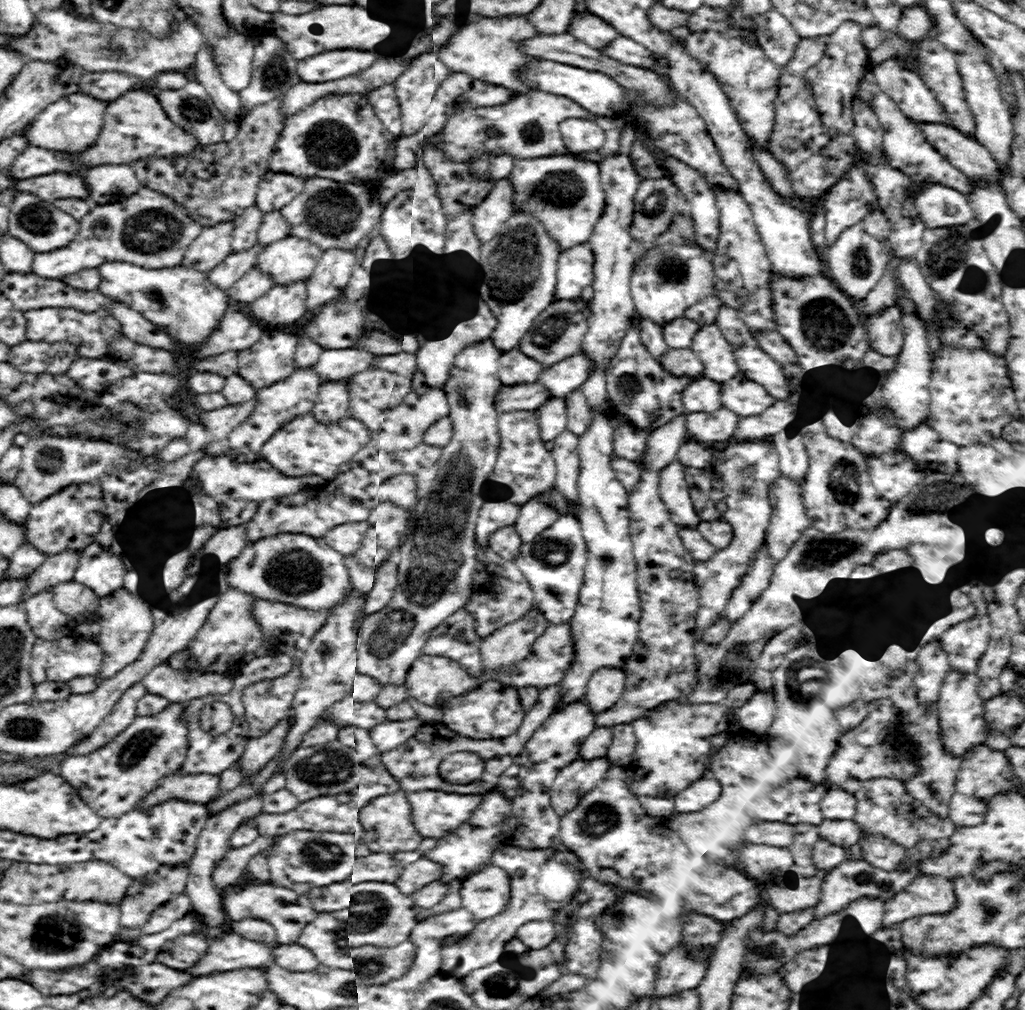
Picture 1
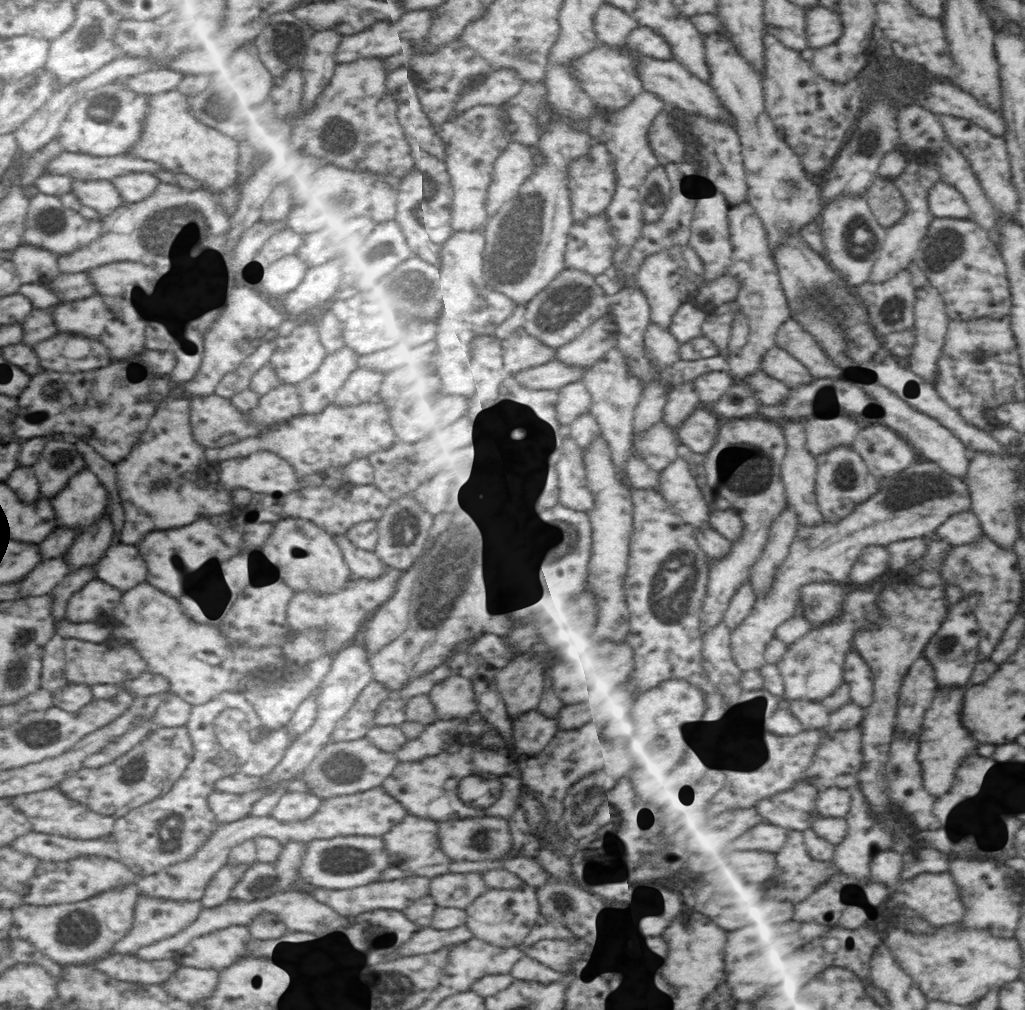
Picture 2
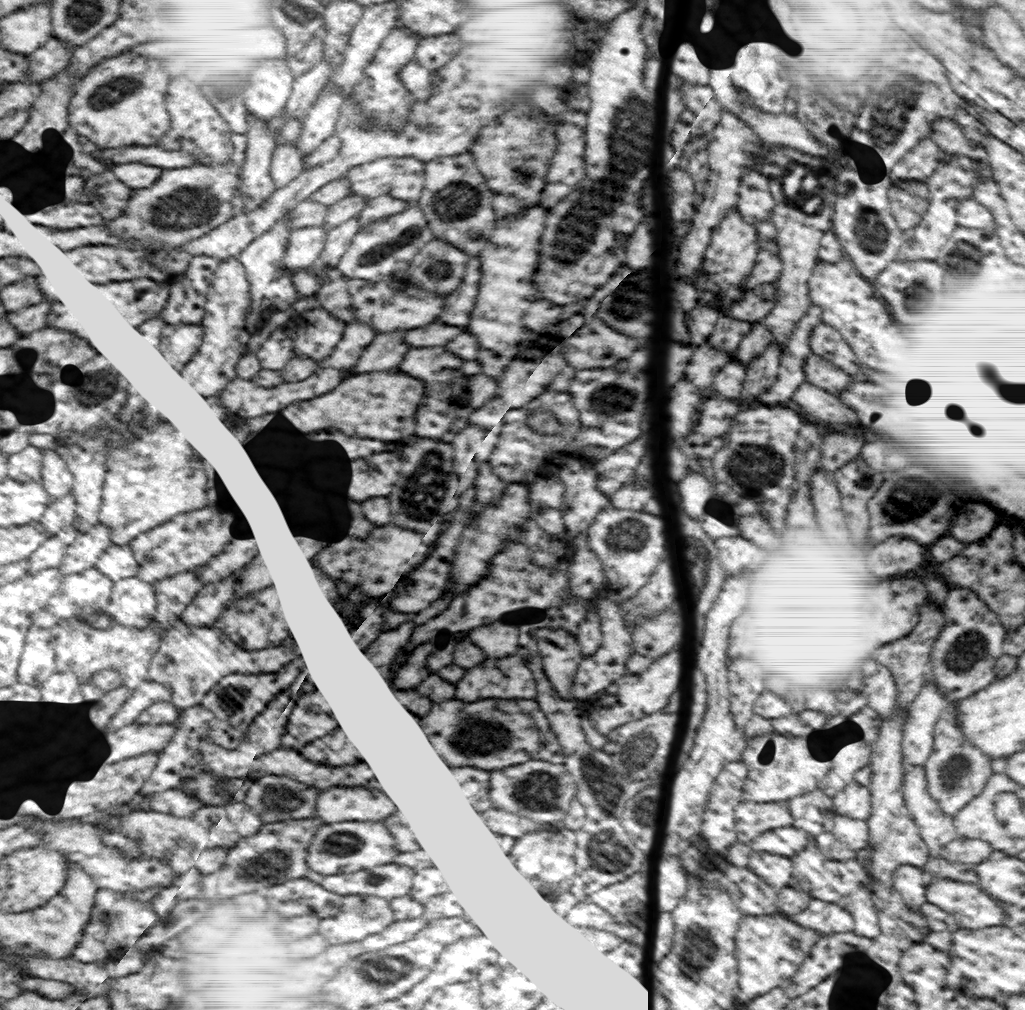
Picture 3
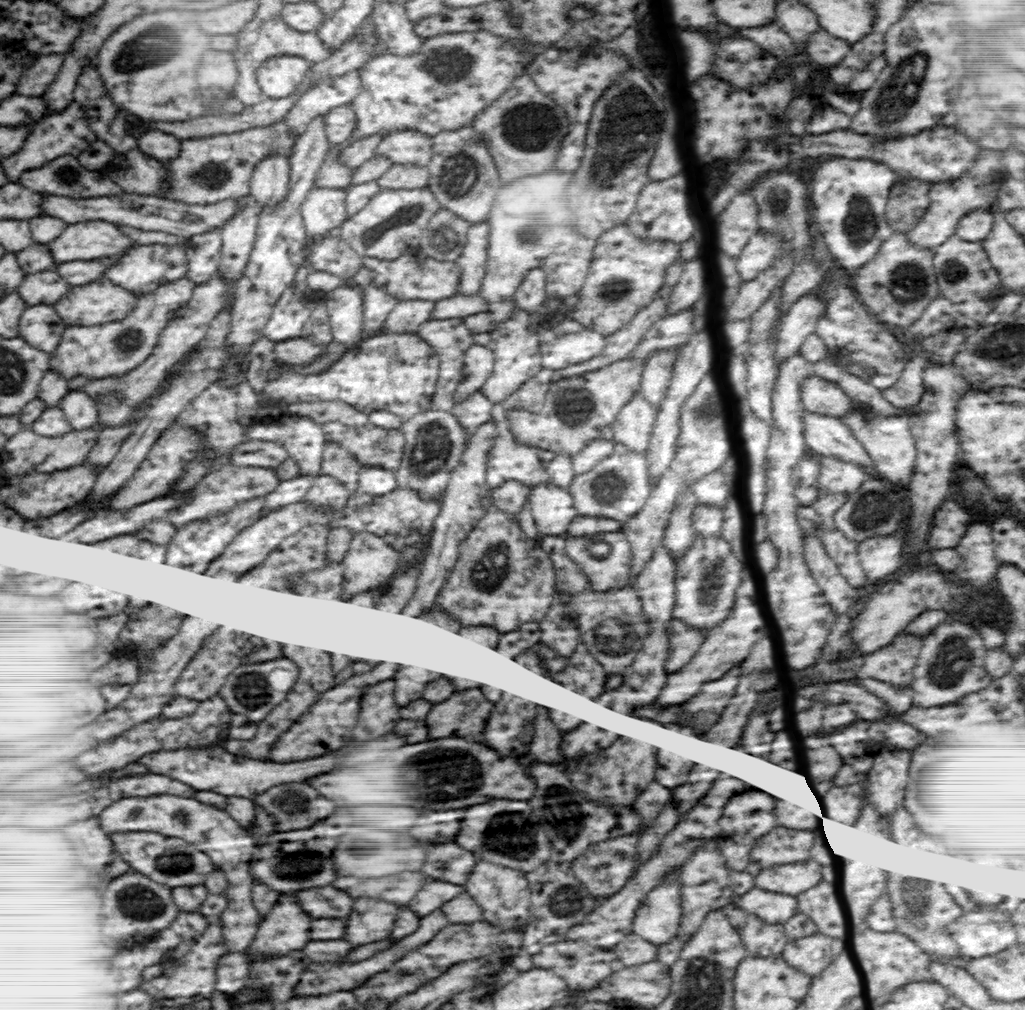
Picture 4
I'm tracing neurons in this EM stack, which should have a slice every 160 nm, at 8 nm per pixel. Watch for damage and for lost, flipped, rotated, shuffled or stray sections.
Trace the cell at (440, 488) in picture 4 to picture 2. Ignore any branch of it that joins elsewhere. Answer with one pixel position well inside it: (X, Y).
(404, 532)

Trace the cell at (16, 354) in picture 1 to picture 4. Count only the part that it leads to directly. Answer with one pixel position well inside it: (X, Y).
(98, 303)

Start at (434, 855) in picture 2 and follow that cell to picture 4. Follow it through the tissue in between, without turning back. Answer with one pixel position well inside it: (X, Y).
(433, 828)

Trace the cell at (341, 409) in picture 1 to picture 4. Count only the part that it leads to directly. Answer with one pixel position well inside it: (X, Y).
(407, 316)

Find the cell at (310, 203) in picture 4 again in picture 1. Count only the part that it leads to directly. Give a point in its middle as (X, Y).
(254, 284)

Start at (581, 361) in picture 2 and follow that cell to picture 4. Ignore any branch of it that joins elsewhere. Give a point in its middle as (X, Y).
(690, 287)

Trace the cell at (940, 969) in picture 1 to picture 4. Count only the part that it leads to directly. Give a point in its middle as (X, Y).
(1019, 972)

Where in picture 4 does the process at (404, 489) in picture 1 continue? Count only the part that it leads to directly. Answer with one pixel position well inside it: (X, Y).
(476, 409)

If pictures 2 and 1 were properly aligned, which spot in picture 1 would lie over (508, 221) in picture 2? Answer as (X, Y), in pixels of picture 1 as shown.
(511, 236)

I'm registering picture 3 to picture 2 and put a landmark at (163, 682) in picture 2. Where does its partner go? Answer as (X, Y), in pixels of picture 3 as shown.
(142, 680)

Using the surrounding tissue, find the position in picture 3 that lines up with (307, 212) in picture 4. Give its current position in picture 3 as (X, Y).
(301, 237)

